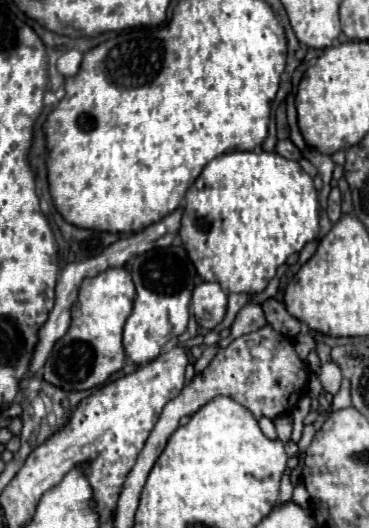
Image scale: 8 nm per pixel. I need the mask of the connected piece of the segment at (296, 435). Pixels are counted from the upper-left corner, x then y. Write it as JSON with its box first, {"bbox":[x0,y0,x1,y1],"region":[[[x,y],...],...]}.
{"bbox":[292,397,311,443],"region":[[[305,397],[304,400],[301,401],[301,398],[293,410],[293,433],[292,433],[292,441],[298,443],[302,436],[304,424],[303,421],[306,416],[309,414],[310,405],[307,406],[307,403],[310,404],[311,399],[309,397]]]}

